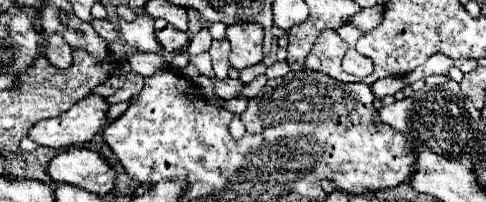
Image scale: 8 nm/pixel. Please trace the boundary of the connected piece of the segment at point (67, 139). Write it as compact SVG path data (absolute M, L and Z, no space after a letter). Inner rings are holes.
M89 94L75 106L71 106L63 116L47 118L37 122L27 138L33 140L37 146L49 148L69 148L73 144L89 142L95 132L105 126L105 114L109 104L95 94Z

